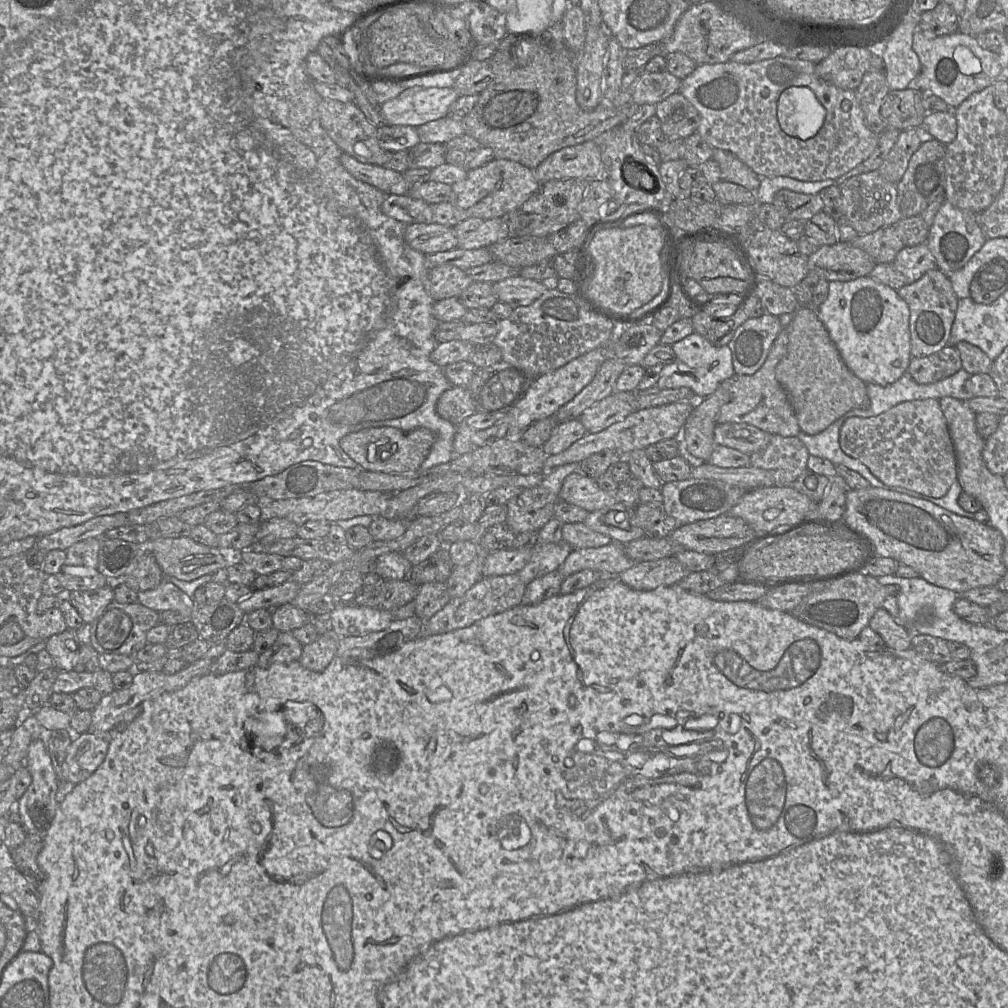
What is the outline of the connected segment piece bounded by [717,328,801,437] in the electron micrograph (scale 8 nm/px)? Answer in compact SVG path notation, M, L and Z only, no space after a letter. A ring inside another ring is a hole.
M783 328L773 342L761 368L752 375L734 374L724 380L721 386L730 393L730 401L724 404L717 417L717 424L746 423L770 434L783 437L797 436L801 429L789 398L776 379L776 366L784 357L788 347L788 329Z

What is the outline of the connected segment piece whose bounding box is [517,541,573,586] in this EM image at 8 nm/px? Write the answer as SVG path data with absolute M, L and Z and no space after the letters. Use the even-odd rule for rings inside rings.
M564 541L558 543L537 542L532 549L530 560L517 574L527 586L534 579L558 570L572 551L573 548Z

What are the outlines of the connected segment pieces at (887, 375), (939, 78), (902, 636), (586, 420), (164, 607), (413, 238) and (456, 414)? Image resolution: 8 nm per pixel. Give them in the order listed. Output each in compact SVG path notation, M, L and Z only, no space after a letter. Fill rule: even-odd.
M870 276L851 281L829 282L829 293L817 309L849 370L866 384L886 386L894 383L907 370L912 359L908 304L896 290Z
M917 29L913 35L912 49L921 63L921 71L912 86L925 94L934 94L953 109L971 94L993 85L1003 76L997 51L983 49L975 37L959 31L944 36L928 36Z
M879 608L875 612L869 622L869 627L882 637L888 648L898 651L911 648L912 634L898 624L885 608Z
M614 391L586 409L579 420L588 433L600 432L635 411L635 392Z
M168 579L155 589L138 591L137 596L139 603L159 613L173 610L189 618L196 604L194 597L189 597Z
M419 222L408 225L404 238L411 248L425 255L451 250L458 245L453 227L437 223Z
M453 386L441 394L436 411L440 417L456 426L476 412L468 388L459 386Z

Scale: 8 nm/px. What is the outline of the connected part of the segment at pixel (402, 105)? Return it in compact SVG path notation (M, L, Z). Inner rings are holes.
M411 87L396 98L387 101L380 106L385 122L384 125L419 127L430 121L438 120L448 115L450 106L459 97L459 94L453 87Z

